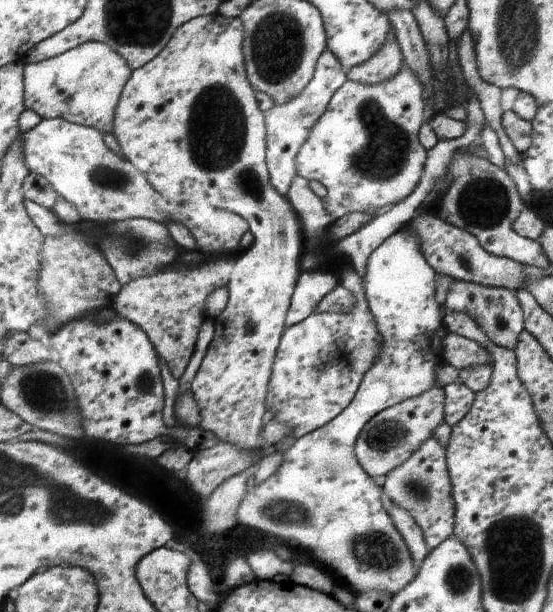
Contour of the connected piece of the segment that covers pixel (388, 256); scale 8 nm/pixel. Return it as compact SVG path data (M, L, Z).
M402 229L392 234L370 254L367 264L362 283L370 314L382 336L382 351L378 359L363 375L351 404L341 414L323 427L296 439L281 452L283 461L277 471L259 487L246 492L237 516L238 524L281 536L283 540L298 540L298 544L309 548L321 562L333 566L343 576L339 582L347 584L354 594L374 590L394 596L416 577L417 569L401 533L381 505L382 487L375 485L359 464L355 443L365 424L378 412L420 395L433 385L441 387L435 379L434 369L443 363L442 342L449 332L442 323L447 310L436 299L436 272L422 255L420 240L413 231Z

